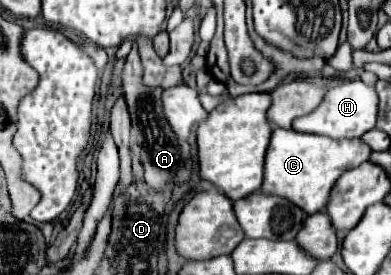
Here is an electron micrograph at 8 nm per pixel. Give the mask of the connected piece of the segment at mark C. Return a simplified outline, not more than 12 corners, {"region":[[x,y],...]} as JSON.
{"region":[[273,131],[263,193],[307,215],[337,179],[369,161],[369,145]]}

